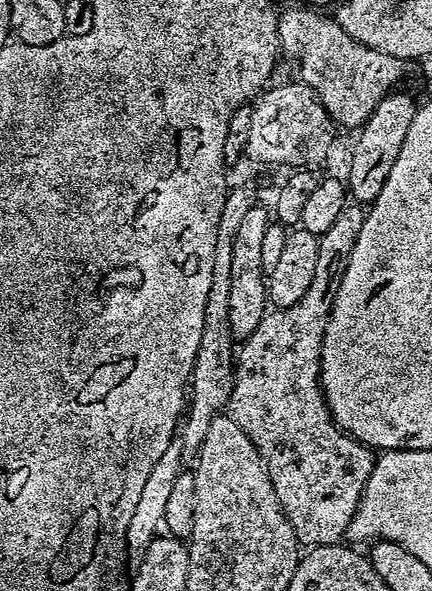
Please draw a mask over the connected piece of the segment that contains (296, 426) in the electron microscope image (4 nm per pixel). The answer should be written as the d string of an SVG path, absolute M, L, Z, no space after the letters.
M353 201L340 209L328 233L318 236L320 253L316 253L316 274L312 277L312 285L308 285L308 293L304 293L296 305L267 310L260 325L256 325L250 338L236 351L229 417L244 429L244 433L248 433L248 441L256 445L256 453L260 453L268 469L272 489L276 489L276 501L280 501L284 517L288 517L299 544L306 549L332 547L343 542L352 517L358 512L358 503L370 480L376 458L371 448L364 446L359 439L353 439L334 422L320 382L324 329L330 320L336 293L340 293L340 281L344 277L344 269L348 269L348 257L352 257L352 245L356 245L356 237L360 237L360 229L364 229L365 216L363 204Z

